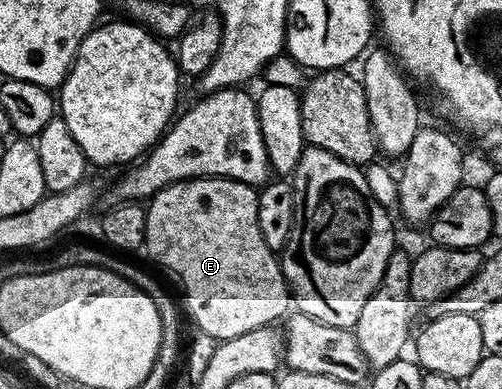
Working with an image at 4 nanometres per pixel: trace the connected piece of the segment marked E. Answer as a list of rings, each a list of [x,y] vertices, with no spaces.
[[[184,179],[181,183],[173,183],[164,187],[158,195],[153,196],[147,203],[147,233],[145,234],[144,250],[157,263],[162,263],[169,271],[174,271],[181,278],[185,286],[185,307],[193,318],[196,330],[202,335],[209,335],[218,341],[240,337],[243,333],[251,333],[251,329],[268,327],[276,324],[276,319],[284,320],[291,311],[291,292],[289,284],[285,282],[285,275],[281,272],[281,260],[275,252],[269,248],[267,241],[263,241],[263,233],[259,233],[259,205],[257,204],[257,191],[248,183],[240,183],[234,179]]]

